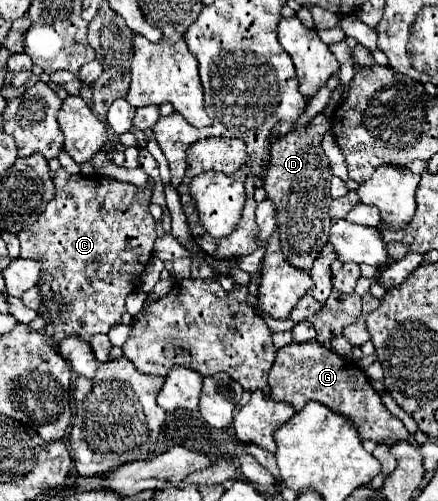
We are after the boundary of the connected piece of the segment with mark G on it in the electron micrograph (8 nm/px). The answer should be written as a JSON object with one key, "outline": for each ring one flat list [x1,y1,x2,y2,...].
{"outline":[[317,342,287,344,285,348,277,350,275,364,269,372,271,398,287,402,297,412,311,400,323,402,327,408,347,418,355,426,361,440,381,442,383,438,399,438,399,440,411,438,403,422,383,406,381,396,373,390,365,372,351,362,353,360,341,358,339,354,335,354,333,350,327,350,325,346]]}

